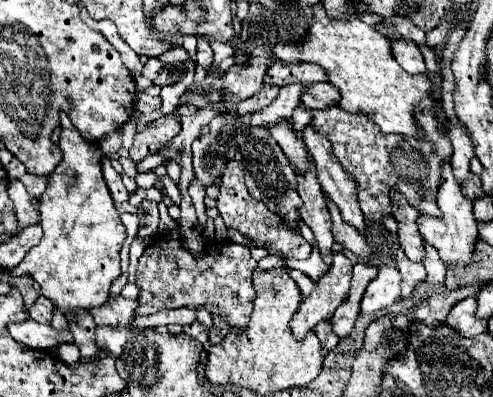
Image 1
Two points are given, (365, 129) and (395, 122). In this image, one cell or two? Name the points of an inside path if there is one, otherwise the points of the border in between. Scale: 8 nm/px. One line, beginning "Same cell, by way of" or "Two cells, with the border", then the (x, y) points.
Two cells, with the border (346, 110), (346, 112), (364, 114), (364, 116), (371, 118), (379, 126), (381, 133), (405, 134), (405, 137), (419, 137)

